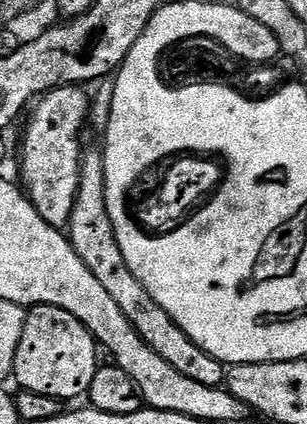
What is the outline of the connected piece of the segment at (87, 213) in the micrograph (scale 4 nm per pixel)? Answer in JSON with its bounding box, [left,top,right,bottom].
[68,151,227,388]

